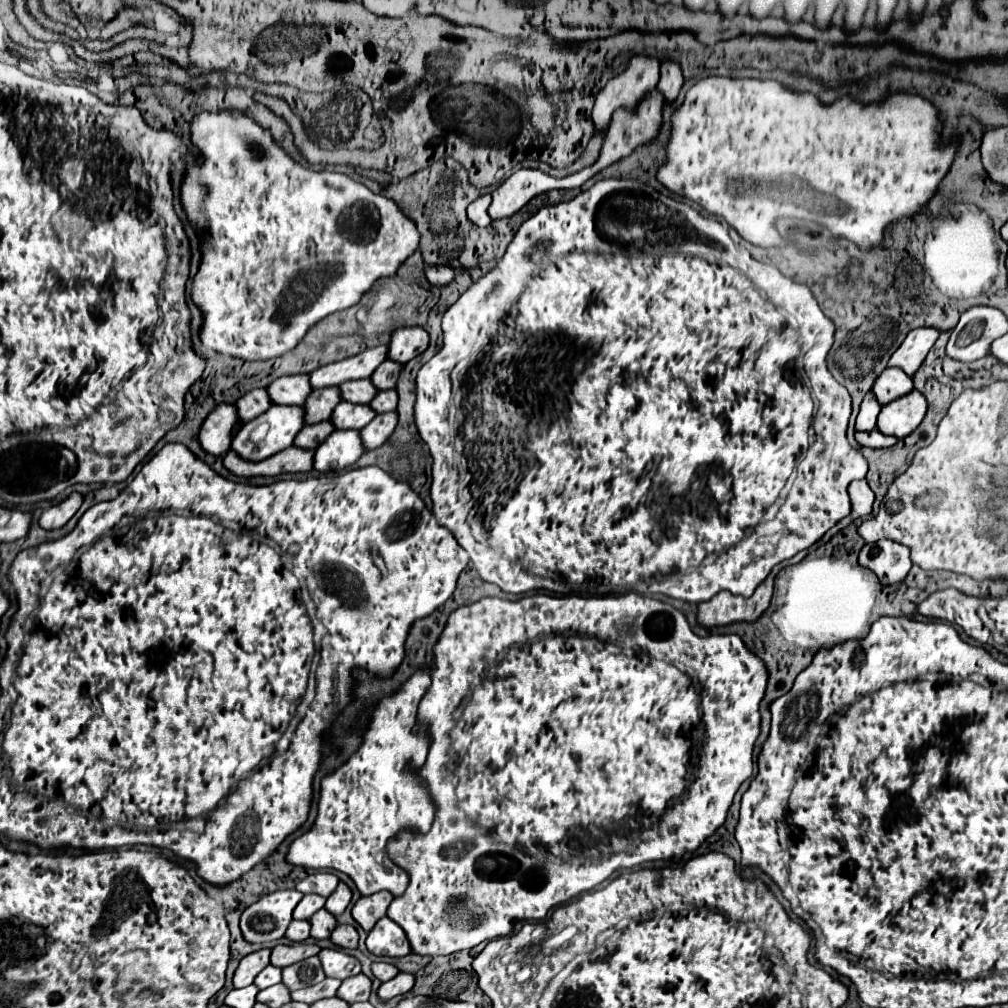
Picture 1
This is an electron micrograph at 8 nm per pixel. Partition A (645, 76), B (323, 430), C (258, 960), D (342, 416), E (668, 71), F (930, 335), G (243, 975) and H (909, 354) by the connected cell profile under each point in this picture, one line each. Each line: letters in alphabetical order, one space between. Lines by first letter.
A
B
C G
D
E
F H

